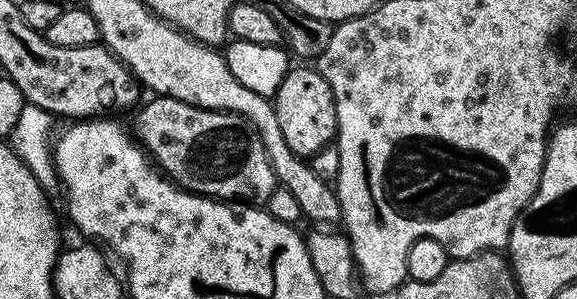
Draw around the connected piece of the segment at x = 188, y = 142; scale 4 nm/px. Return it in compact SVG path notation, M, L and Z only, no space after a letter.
M156 96L151 100L155 101L149 102L140 111L133 133L149 154L150 160L179 188L228 203L265 203L275 194L277 182L271 161L259 132L249 124L247 118L238 113L198 109L195 105L174 101L171 97Z

